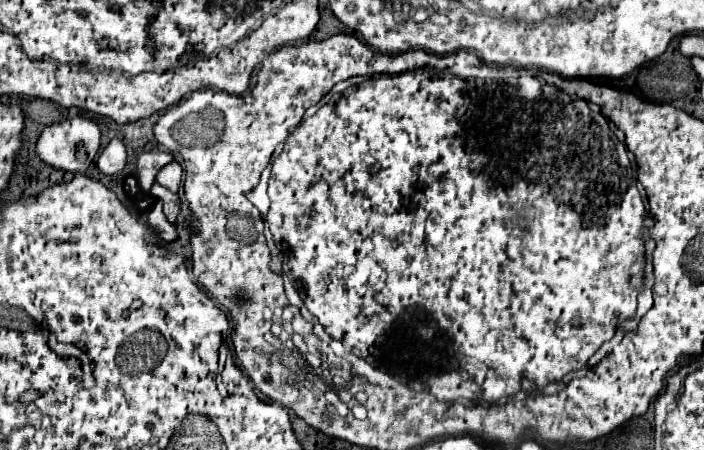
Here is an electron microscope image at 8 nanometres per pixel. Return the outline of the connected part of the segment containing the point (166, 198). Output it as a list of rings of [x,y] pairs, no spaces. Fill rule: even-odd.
[[[154,183],[152,185],[152,191],[150,191],[154,197],[158,197],[162,203],[164,203],[164,215],[170,223],[176,223],[176,217],[178,217],[178,211],[180,211],[180,201],[178,201],[178,195],[172,193],[170,189]]]

